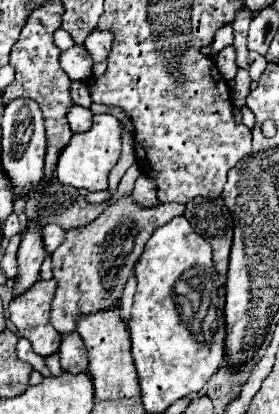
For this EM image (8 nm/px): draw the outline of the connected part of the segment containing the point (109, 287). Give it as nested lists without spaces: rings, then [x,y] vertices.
[[[128,196],[124,202],[108,206],[108,210],[104,210],[104,214],[100,214],[100,218],[96,218],[92,224],[66,230],[64,242],[52,254],[52,272],[58,282],[50,312],[52,326],[58,332],[76,330],[76,318],[80,314],[102,310],[104,306],[110,306],[114,300],[118,300],[128,274],[144,250],[146,240],[158,226],[170,222],[170,218],[178,214],[184,214],[182,204],[142,208]]]

